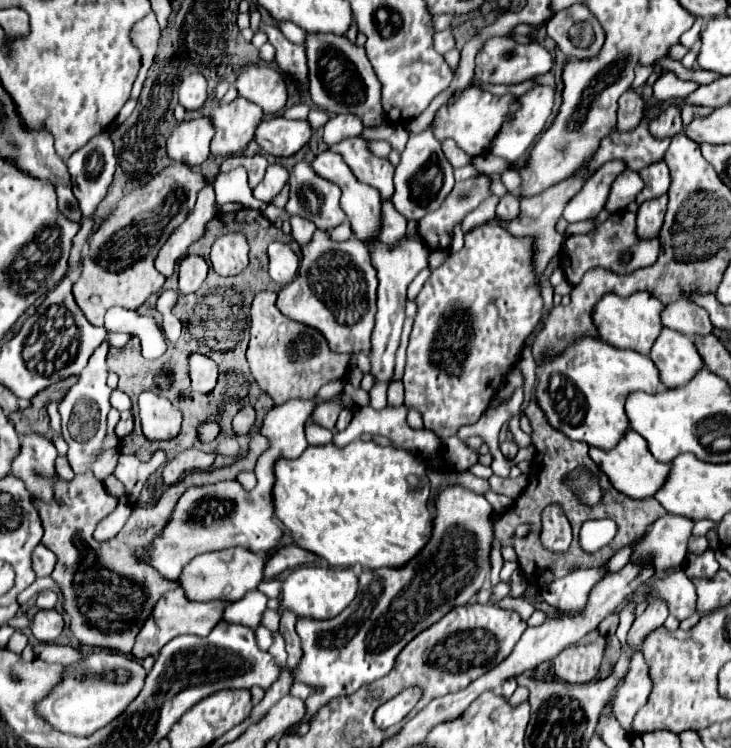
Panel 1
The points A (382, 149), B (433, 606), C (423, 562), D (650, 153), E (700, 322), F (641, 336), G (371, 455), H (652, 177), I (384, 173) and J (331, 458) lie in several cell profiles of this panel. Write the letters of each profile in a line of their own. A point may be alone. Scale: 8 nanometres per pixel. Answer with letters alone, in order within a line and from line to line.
A
B C
D
E
F
G J
H
I

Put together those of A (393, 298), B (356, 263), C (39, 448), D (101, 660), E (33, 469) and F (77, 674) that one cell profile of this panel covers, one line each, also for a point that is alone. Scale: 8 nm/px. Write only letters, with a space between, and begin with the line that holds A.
A
B
C E
D F

